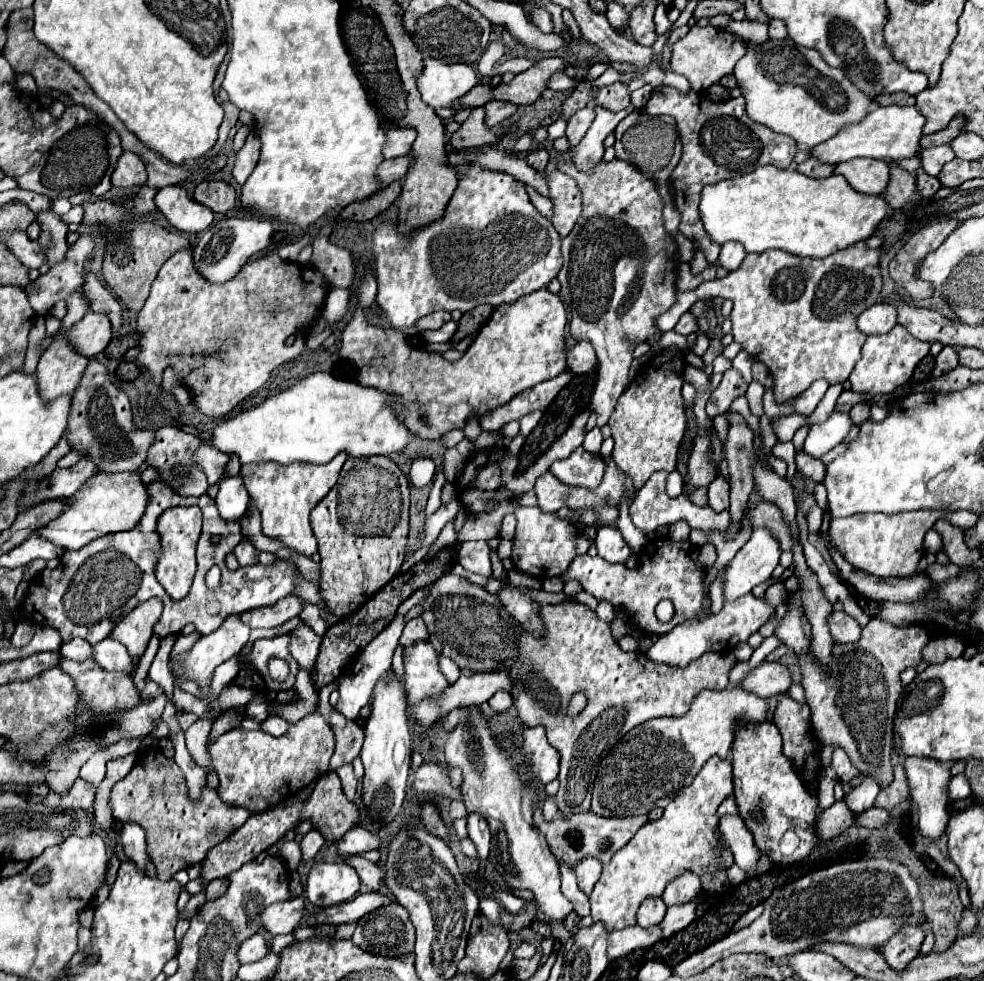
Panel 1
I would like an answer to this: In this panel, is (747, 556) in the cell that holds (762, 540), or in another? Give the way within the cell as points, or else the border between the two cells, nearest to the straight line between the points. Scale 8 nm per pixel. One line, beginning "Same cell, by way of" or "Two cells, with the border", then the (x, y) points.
Same cell, by way of (757, 550)

